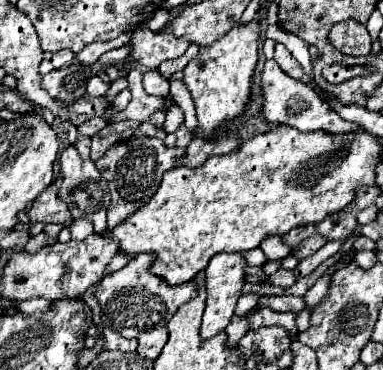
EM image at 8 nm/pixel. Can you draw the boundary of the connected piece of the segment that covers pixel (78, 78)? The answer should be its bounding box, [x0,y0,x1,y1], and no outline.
[41,65,93,105]

